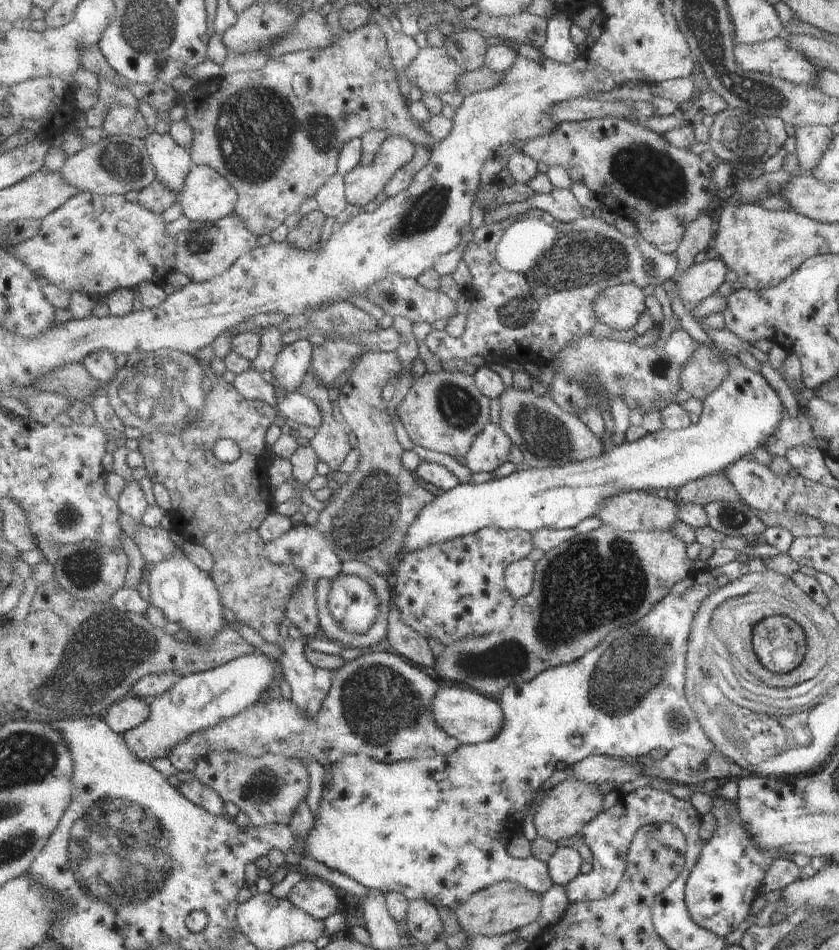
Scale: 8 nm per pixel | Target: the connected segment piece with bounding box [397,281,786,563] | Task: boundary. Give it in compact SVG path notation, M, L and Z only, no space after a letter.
M668 281L663 289L670 298L672 311L679 316L679 323L697 345L714 351L729 373L723 378L721 385L702 401L702 410L697 422L682 430L668 430L647 434L636 442L625 442L622 445L609 447L607 452L600 456L589 458L577 463L570 463L561 467L548 467L537 469L529 467L517 471L505 478L487 483L471 484L466 481L454 490L445 491L434 499L423 511L414 525L407 532L406 540L402 543L402 550L398 555L397 563L407 555L425 548L447 543L481 530L496 527L507 531L520 529L535 533L542 529L568 530L579 526L583 520L599 515L609 498L615 497L624 491L649 491L667 490L667 488L681 489L692 481L717 474L731 464L743 459L745 455L752 454L757 448L764 446L764 441L773 435L774 429L785 418L784 407L780 404L778 395L757 372L745 368L736 356L721 353L711 343L705 331L702 331L692 318L690 309L687 309L680 299L674 294L675 281Z

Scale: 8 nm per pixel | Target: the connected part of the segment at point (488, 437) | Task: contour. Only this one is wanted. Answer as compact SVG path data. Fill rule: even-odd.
M499 423L490 424L475 438L471 451L466 455L466 467L475 473L492 473L509 460L510 437Z

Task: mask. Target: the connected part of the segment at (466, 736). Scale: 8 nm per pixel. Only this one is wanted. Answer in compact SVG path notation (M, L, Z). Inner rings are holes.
M442 681L440 690L432 701L431 710L435 712L439 726L451 734L453 738L459 738L461 745L474 745L493 740L506 725L506 715L499 706L497 699L483 695L468 686L445 683Z

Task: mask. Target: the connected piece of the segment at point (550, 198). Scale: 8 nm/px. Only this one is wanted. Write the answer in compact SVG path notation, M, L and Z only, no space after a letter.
M555 188L548 194L535 194L528 202L529 209L540 209L560 222L571 223L583 217L583 206L570 190Z

